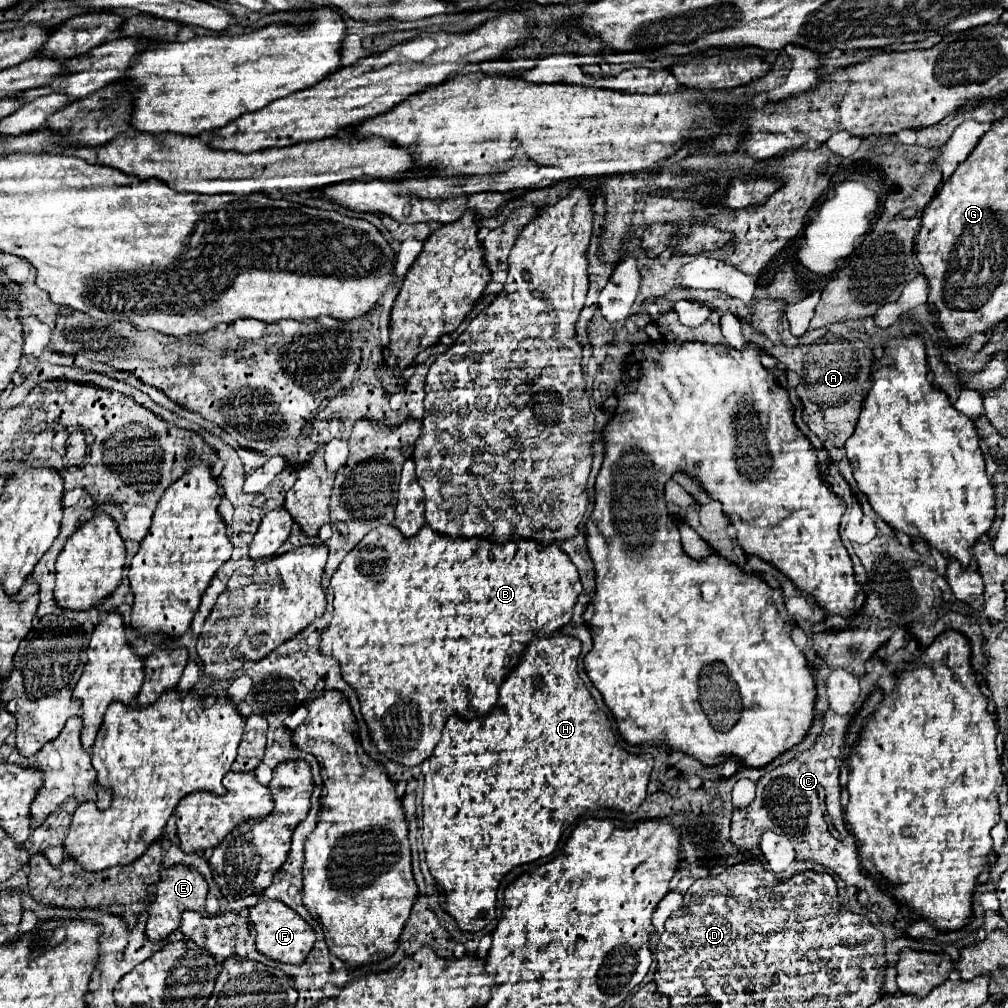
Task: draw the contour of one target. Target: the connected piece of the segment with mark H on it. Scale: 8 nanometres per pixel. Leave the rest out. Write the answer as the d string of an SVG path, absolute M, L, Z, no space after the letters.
M556 632L556 634L544 636L544 638L536 636L524 648L524 654L522 654L518 666L514 666L512 672L504 678L496 706L488 714L484 714L482 718L472 718L472 720L464 720L464 718L452 714L442 730L442 740L436 744L436 748L430 756L430 772L426 774L426 786L424 786L422 844L426 850L428 868L430 868L432 876L436 878L438 890L442 894L442 908L458 922L460 930L480 932L490 920L494 920L494 916L496 916L496 890L498 890L502 876L520 864L528 864L532 860L552 854L568 824L576 822L586 812L594 812L598 808L614 808L614 810L622 810L622 812L634 812L646 798L646 786L648 786L648 778L650 778L650 770L652 770L652 756L650 754L630 754L620 746L606 714L596 706L586 684L578 676L578 656L580 656L580 640L576 640L570 634Z

